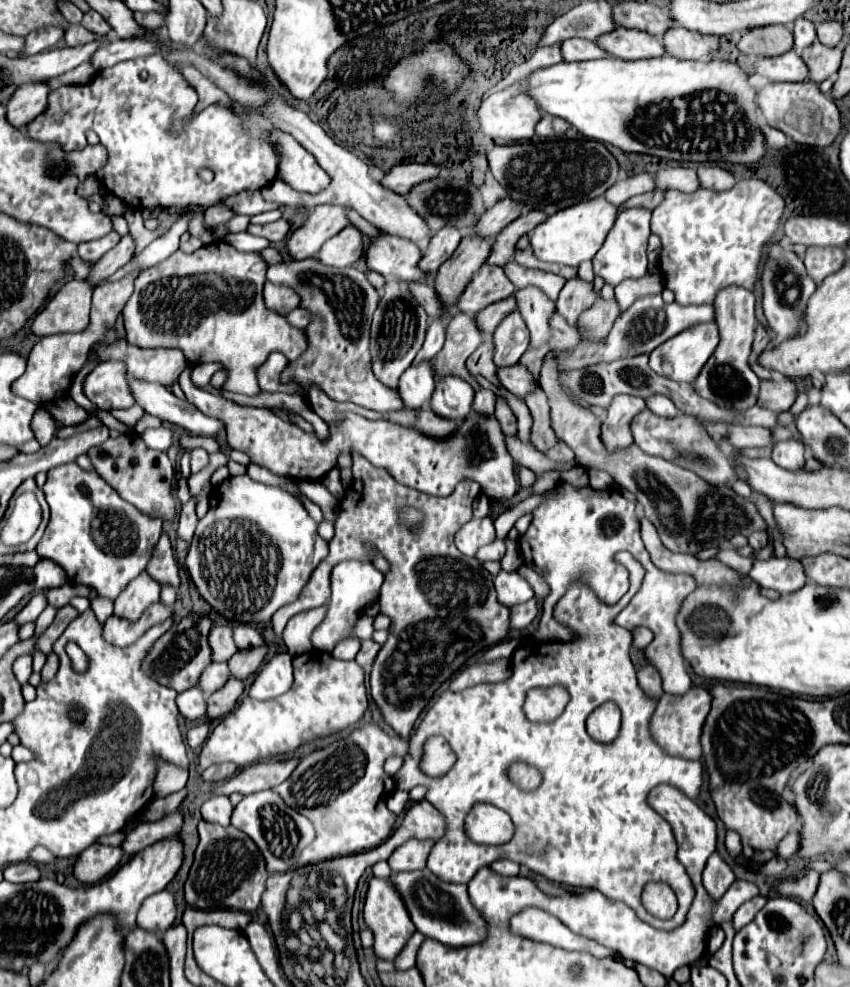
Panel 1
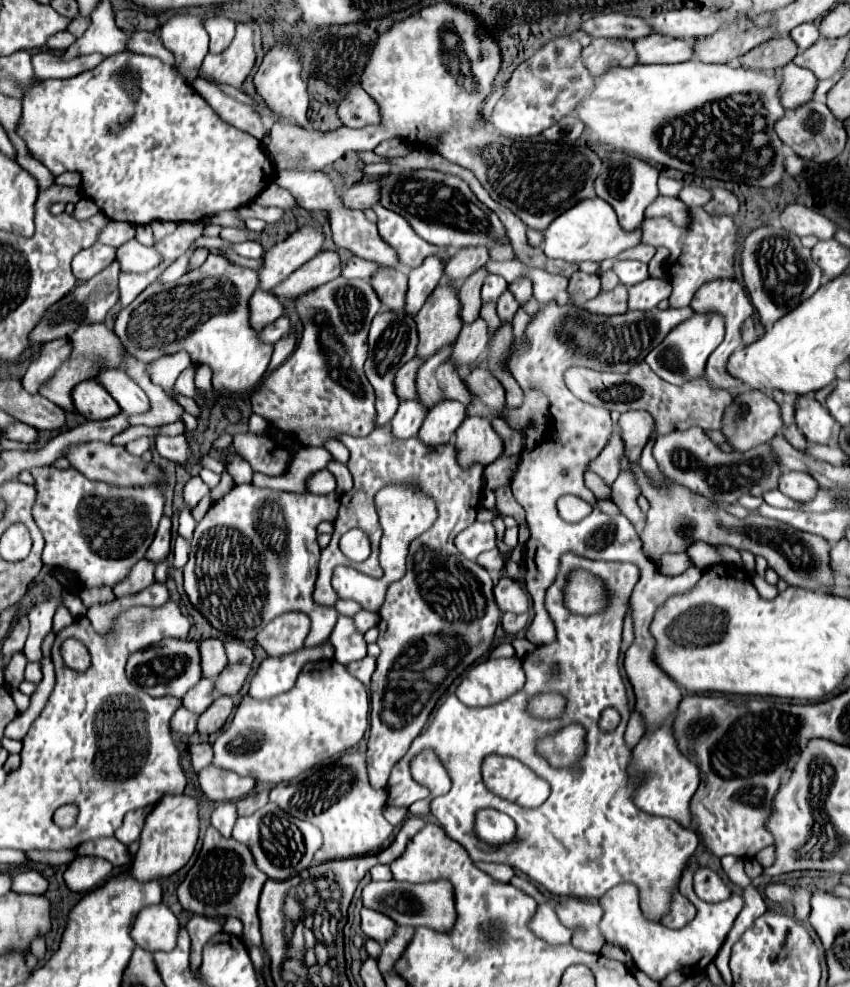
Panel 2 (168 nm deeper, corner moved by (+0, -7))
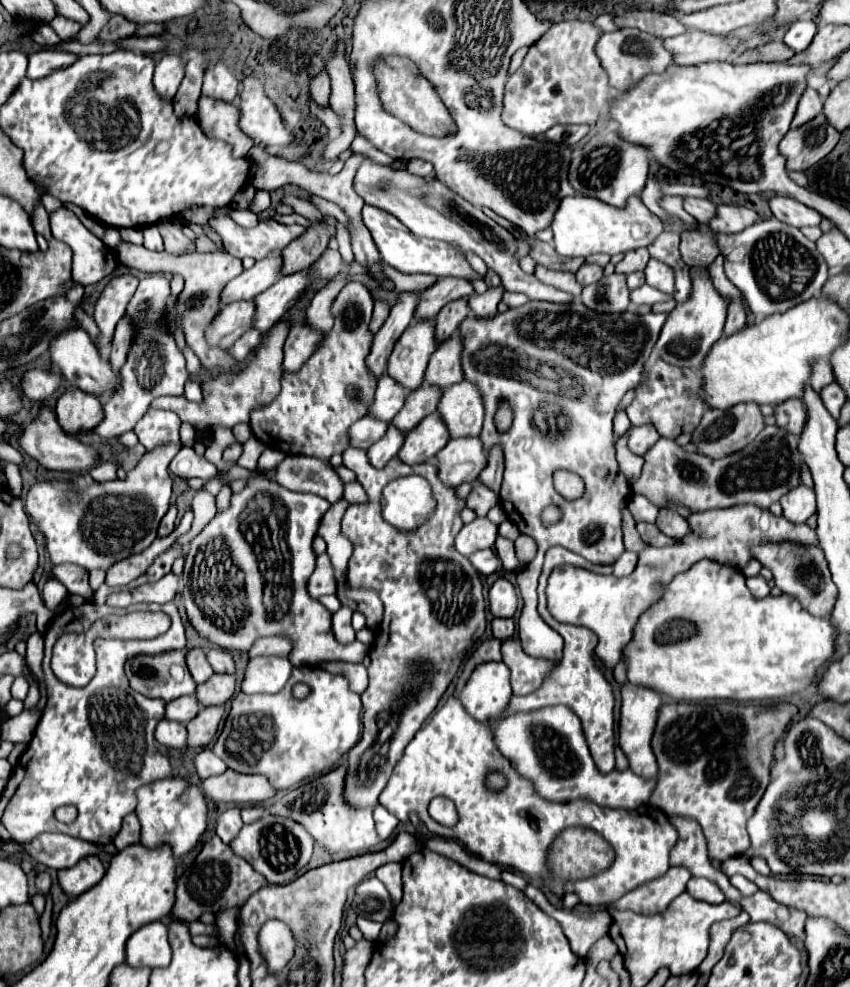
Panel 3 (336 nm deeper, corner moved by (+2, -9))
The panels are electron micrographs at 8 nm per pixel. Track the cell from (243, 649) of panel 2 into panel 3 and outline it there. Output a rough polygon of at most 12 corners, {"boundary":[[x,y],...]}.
{"boundary":[[221,647],[207,651],[215,673],[235,673],[233,655]]}

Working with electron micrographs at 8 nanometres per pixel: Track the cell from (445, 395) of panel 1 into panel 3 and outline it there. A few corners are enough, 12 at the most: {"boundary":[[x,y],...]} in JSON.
{"boundary":[[433,413],[405,435],[401,461],[433,461],[447,427]]}

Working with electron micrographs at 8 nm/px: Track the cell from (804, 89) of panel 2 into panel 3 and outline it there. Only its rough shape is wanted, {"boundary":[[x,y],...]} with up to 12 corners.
{"boundary":[[807,87],[791,127],[801,127],[823,109],[817,91]]}

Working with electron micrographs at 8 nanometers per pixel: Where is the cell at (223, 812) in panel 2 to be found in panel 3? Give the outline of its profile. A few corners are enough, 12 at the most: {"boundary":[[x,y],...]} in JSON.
{"boundary":[[227,809],[217,819],[215,831],[231,843],[241,831],[239,809]]}

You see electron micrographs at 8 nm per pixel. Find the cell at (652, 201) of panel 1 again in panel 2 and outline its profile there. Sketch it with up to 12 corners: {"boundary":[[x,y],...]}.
{"boundary":[[659,197],[653,215],[671,215],[677,223],[687,219],[685,203],[675,197]]}

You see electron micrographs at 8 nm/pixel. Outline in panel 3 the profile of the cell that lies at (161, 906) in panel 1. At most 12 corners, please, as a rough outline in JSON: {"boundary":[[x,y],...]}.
{"boundary":[[161,921],[127,939],[127,965],[167,967],[171,945]]}

